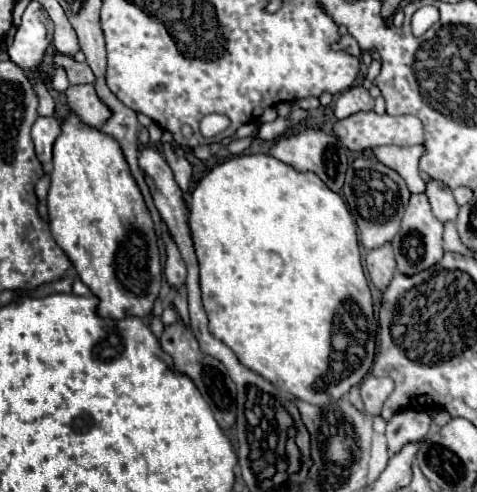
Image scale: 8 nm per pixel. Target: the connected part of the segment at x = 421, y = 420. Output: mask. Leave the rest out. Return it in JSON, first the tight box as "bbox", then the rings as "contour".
{"bbox":[387,409,431,453],"contour":[[[401,409],[387,421],[387,445],[391,453],[397,453],[403,445],[411,441],[423,441],[429,435],[431,419],[425,411]]]}

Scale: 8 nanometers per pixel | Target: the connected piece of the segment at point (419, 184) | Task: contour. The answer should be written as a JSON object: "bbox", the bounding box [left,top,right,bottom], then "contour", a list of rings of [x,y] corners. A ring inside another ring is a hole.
{"bbox":[373,145,425,193],"contour":[[[411,145],[411,147],[377,147],[373,149],[375,157],[395,169],[407,183],[411,193],[423,193],[425,181],[419,177],[419,159],[425,153],[425,145]]]}

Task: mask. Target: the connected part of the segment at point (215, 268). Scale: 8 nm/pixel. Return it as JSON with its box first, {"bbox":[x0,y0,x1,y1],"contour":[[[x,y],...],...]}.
{"bbox":[189,153,377,405],"contour":[[[263,153],[237,155],[213,167],[195,185],[191,193],[191,203],[189,203],[189,229],[191,229],[195,253],[199,259],[199,271],[201,271],[199,283],[201,283],[201,293],[203,293],[203,305],[209,317],[209,331],[213,333],[213,337],[223,341],[247,369],[269,379],[281,391],[297,399],[303,399],[307,403],[315,403],[315,405],[337,401],[353,385],[359,385],[359,381],[369,373],[373,365],[377,321],[371,309],[373,307],[371,291],[369,291],[369,285],[361,267],[361,255],[359,255],[359,245],[357,245],[357,225],[345,201],[337,193],[333,193],[315,173],[311,171],[301,173],[271,155],[263,155]]]}

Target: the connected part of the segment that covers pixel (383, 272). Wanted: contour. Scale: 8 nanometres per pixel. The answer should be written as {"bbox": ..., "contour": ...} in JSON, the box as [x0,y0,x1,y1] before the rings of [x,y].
{"bbox":[365,243,395,291],"contour":[[[385,243],[383,247],[369,251],[365,257],[365,267],[369,271],[371,283],[383,291],[391,283],[395,273],[395,257],[391,245]]]}

